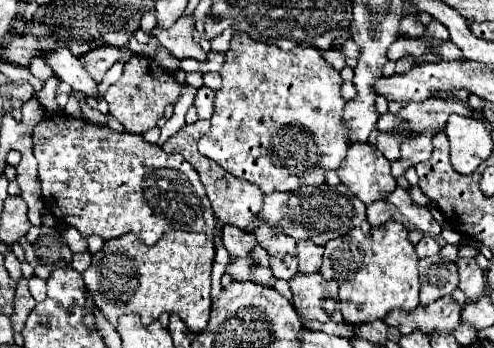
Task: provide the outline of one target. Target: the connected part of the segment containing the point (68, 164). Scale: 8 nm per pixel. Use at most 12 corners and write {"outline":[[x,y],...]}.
{"outline":[[70,116],[32,132],[46,208],[84,238],[216,236],[192,164]]}

